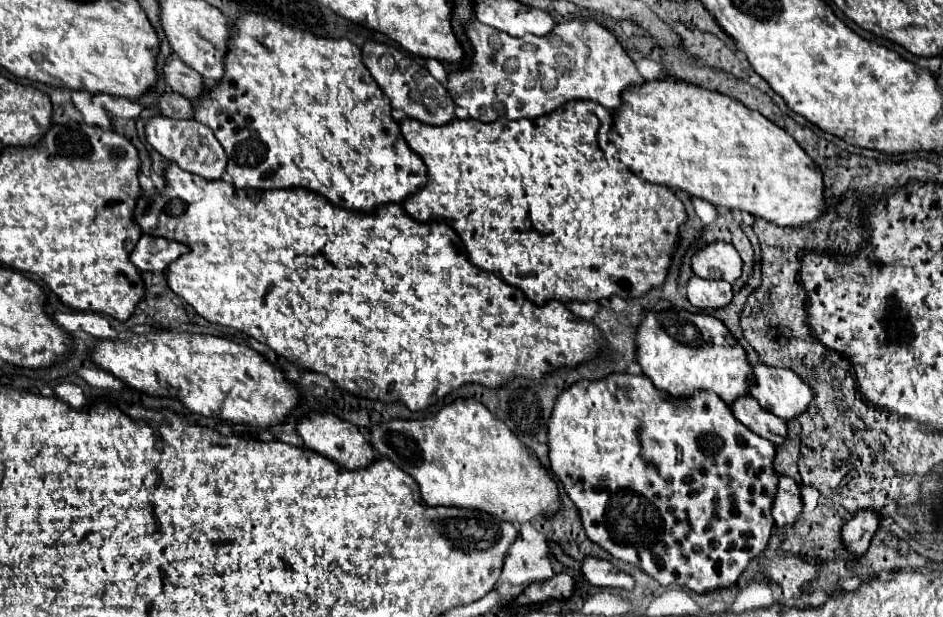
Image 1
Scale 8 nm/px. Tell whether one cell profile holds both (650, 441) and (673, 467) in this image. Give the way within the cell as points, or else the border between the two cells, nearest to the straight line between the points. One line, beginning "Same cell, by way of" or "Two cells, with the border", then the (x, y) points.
Same cell, by way of (660, 455)

